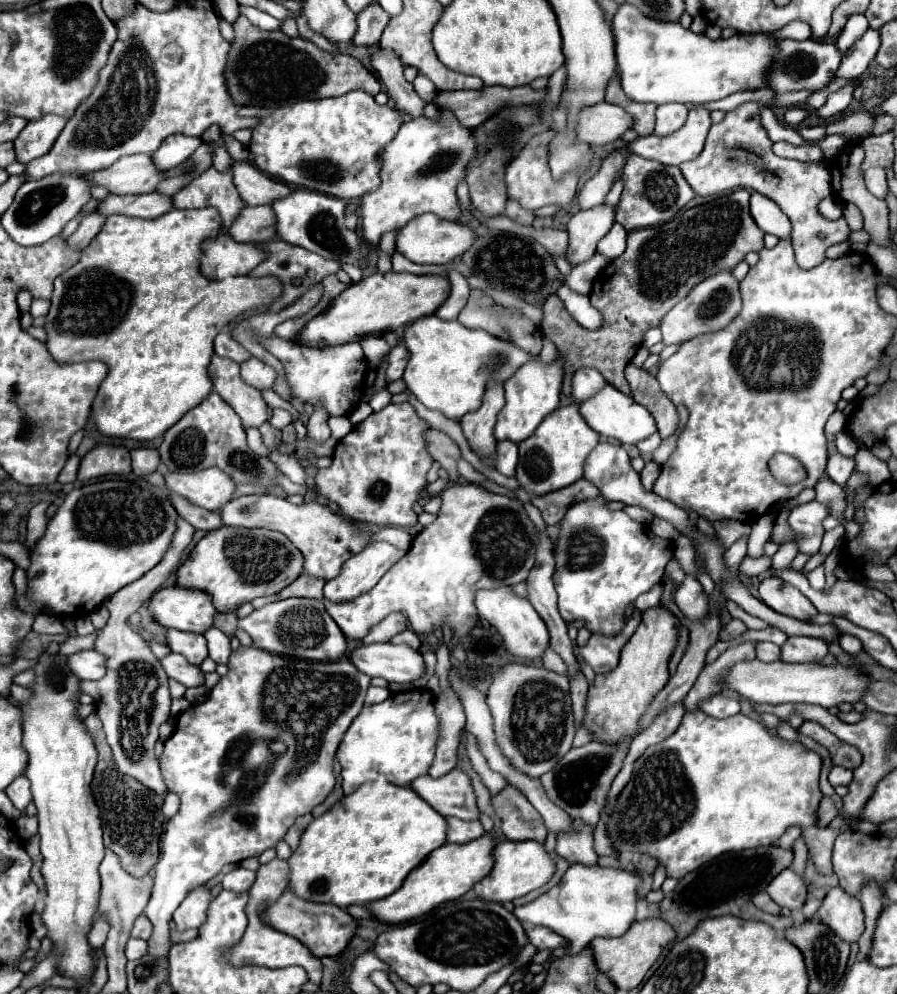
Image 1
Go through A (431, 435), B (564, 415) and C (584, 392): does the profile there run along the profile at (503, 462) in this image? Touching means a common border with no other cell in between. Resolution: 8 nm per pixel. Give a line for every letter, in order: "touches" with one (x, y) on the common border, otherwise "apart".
A: apart
B: touches (517, 459)
C: apart

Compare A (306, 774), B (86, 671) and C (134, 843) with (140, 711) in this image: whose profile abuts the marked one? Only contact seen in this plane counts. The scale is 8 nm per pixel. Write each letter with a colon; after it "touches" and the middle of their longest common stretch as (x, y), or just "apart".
A: touches (162, 775)
B: touches (104, 664)
C: touches (115, 762)

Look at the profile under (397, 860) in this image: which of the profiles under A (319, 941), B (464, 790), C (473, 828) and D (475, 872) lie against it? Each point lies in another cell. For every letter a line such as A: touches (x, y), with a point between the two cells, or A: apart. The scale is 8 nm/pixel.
A: touches (315, 902)
B: touches (426, 802)
C: touches (447, 829)
D: touches (406, 876)

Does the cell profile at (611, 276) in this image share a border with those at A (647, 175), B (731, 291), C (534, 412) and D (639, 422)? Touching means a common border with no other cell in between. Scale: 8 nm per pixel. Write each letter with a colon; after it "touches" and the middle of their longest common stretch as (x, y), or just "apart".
A: touches (647, 226)
B: touches (692, 288)
C: touches (561, 374)
D: touches (617, 389)

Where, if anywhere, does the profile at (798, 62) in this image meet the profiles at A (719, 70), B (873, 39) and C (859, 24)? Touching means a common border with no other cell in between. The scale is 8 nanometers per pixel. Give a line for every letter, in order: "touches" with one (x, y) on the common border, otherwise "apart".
A: touches (772, 64)
B: touches (839, 64)
C: touches (838, 45)

